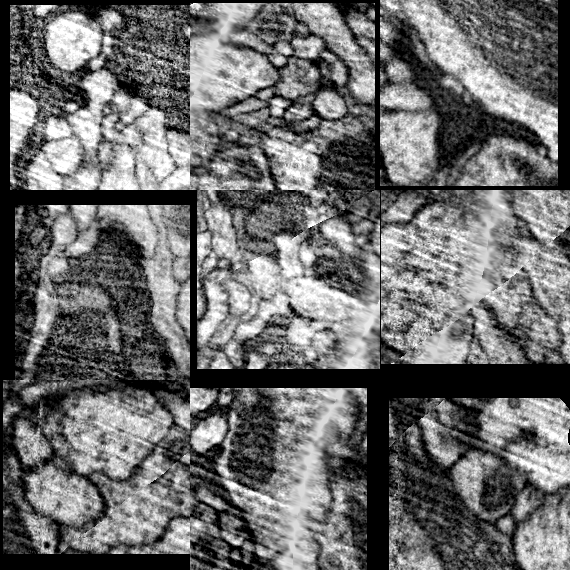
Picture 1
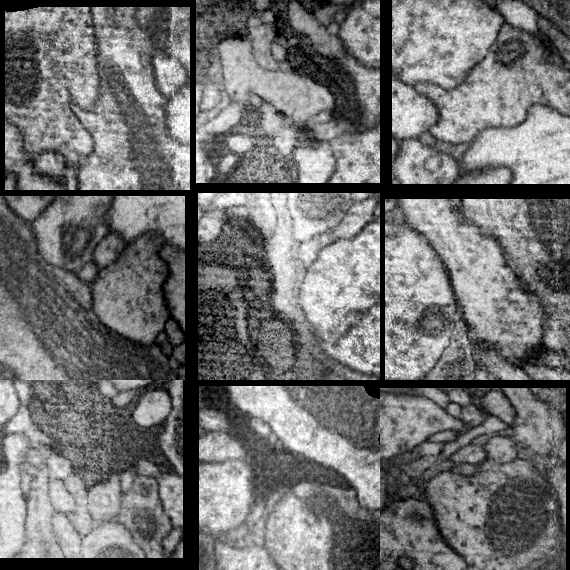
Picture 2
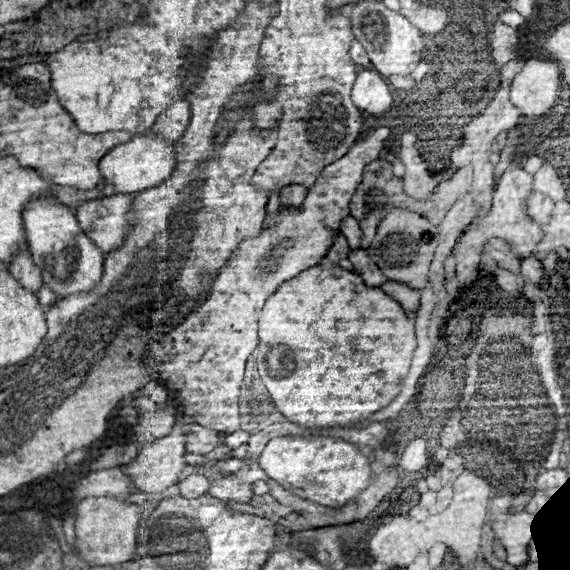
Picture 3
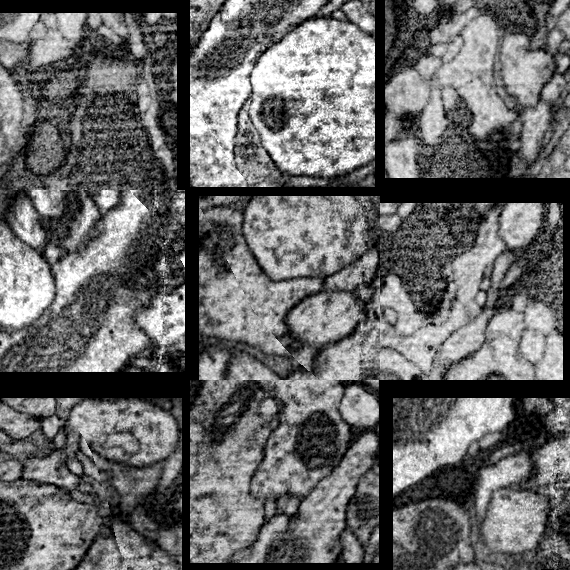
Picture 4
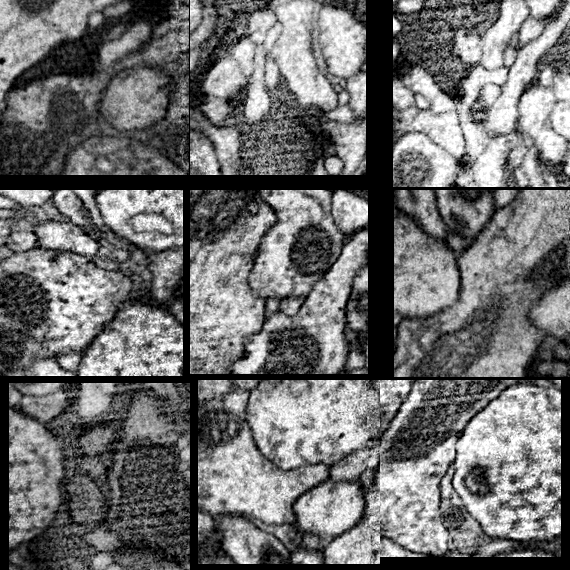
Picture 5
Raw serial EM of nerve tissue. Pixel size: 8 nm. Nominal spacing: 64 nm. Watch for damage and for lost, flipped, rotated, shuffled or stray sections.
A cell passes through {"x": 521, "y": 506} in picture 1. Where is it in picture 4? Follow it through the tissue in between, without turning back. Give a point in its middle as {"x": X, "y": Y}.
{"x": 22, "y": 219}

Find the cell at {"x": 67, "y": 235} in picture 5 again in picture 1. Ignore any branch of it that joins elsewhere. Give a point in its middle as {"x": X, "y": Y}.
{"x": 297, "y": 112}

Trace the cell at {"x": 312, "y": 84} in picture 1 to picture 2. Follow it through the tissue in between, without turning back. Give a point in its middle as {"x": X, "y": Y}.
{"x": 470, "y": 416}

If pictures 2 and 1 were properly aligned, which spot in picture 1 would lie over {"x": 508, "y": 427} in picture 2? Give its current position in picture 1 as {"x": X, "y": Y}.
{"x": 340, "y": 82}

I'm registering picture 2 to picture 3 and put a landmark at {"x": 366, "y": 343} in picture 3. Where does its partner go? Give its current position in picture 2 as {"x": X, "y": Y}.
{"x": 351, "y": 294}

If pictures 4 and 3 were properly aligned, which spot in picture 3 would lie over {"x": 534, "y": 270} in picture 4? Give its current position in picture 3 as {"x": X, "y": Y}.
{"x": 548, "y": 133}

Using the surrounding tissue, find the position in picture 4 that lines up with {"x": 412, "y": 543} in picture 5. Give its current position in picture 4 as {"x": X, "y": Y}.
{"x": 20, "y": 403}

